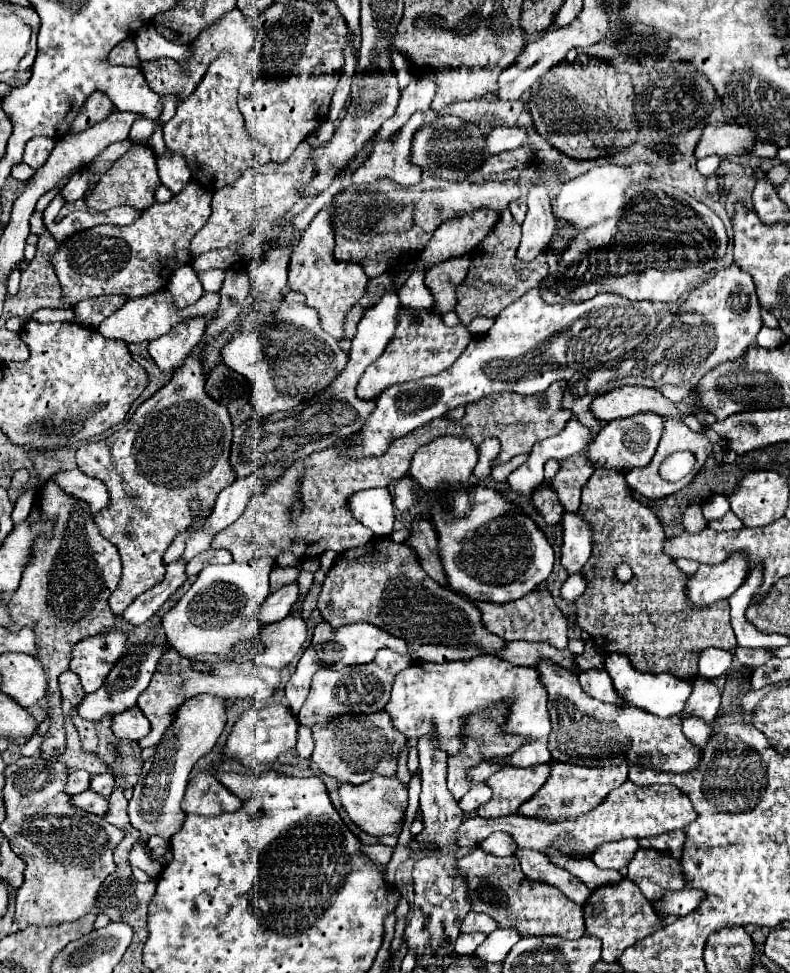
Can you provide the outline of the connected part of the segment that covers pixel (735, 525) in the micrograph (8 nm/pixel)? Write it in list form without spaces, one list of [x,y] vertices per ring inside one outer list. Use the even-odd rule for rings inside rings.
[[[727,513],[727,515],[721,517],[721,519],[709,521],[709,527],[715,529],[715,531],[731,531],[731,529],[741,529],[741,527],[743,527],[743,521],[737,519],[733,513]]]

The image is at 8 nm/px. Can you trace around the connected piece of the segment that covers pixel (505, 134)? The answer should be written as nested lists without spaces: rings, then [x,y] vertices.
[[[497,127],[487,135],[487,151],[501,153],[523,145],[527,139],[527,131],[521,127]]]

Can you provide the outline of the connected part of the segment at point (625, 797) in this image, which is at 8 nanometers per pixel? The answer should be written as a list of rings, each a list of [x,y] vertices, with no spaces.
[[[623,781],[621,787],[613,789],[597,809],[591,809],[585,817],[577,817],[577,821],[533,821],[533,817],[521,817],[521,815],[505,815],[497,819],[481,819],[481,817],[469,817],[465,825],[459,829],[459,847],[461,849],[473,849],[477,841],[481,843],[485,837],[489,837],[493,831],[507,831],[519,847],[545,851],[545,849],[557,849],[559,853],[565,853],[565,857],[581,857],[591,859],[593,849],[597,845],[603,845],[607,841],[621,841],[627,837],[651,837],[661,835],[673,829],[681,829],[685,825],[691,825],[697,819],[697,811],[693,809],[689,797],[681,793],[675,785],[647,785],[639,787],[633,785],[633,781]]]

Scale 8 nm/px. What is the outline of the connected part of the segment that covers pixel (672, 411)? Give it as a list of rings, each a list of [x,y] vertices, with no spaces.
[[[629,385],[629,387],[617,387],[601,397],[597,397],[591,405],[591,411],[597,415],[597,419],[605,425],[613,419],[631,417],[637,413],[657,413],[661,417],[674,417],[683,421],[693,431],[700,431],[701,423],[694,416],[681,415],[677,405],[665,399],[657,389],[641,387],[641,385]]]

